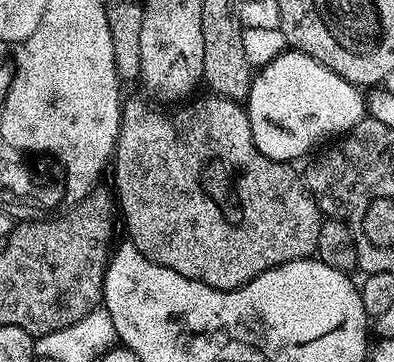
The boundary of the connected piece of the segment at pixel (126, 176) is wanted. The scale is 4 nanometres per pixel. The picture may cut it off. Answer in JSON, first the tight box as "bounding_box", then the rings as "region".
{"bounding_box":[114,95,322,292],"region":[[[207,95],[201,100],[193,99],[191,102],[177,107],[180,109],[173,116],[167,116],[164,112],[155,112],[144,100],[125,99],[123,101],[120,109],[120,130],[116,133],[116,150],[114,153],[116,186],[118,188],[116,192],[118,204],[122,211],[123,227],[124,224],[128,227],[127,239],[142,254],[146,254],[146,258],[150,258],[170,270],[178,270],[178,274],[202,282],[211,288],[217,288],[223,292],[233,292],[235,288],[249,284],[254,278],[258,278],[258,274],[262,274],[266,270],[277,268],[286,262],[315,257],[322,213],[316,204],[316,199],[305,186],[301,173],[295,172],[292,169],[295,167],[291,163],[266,158],[266,154],[262,154],[262,150],[258,150],[258,146],[254,146],[252,127],[245,105],[235,100],[228,100],[225,96]]]}

